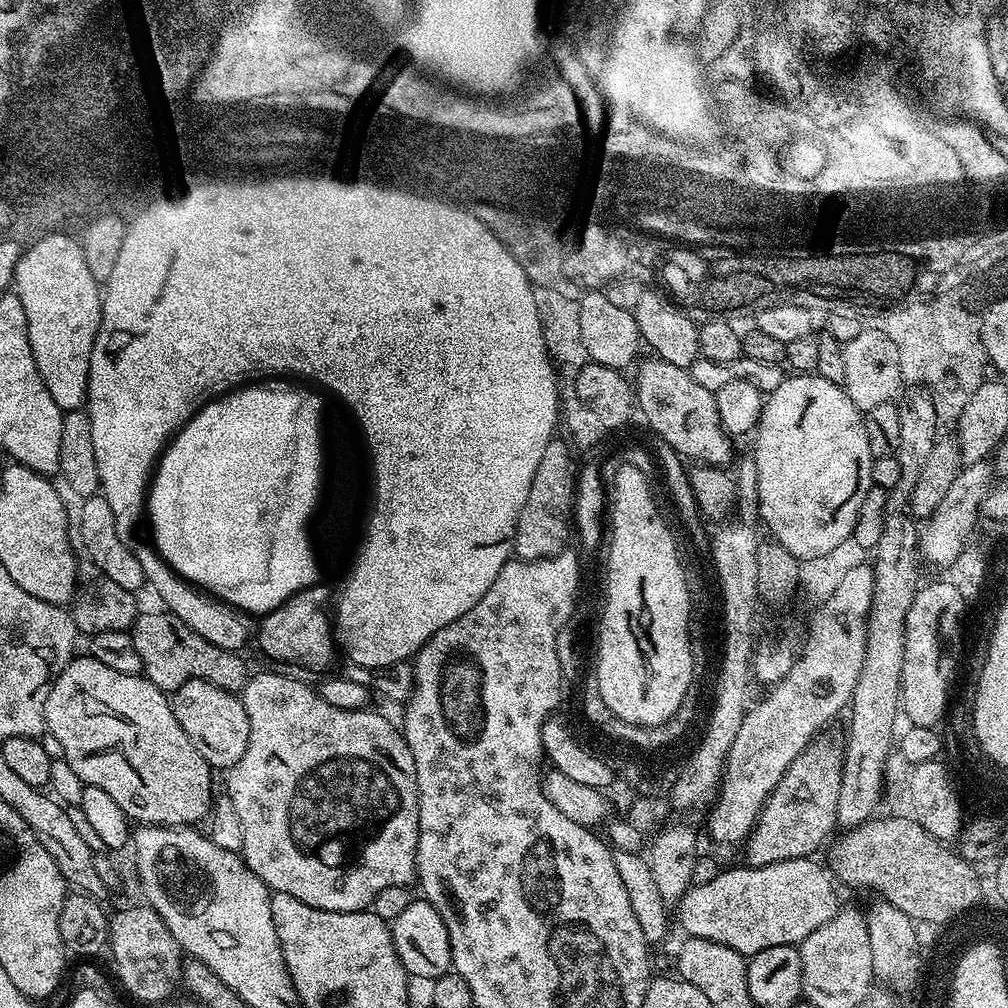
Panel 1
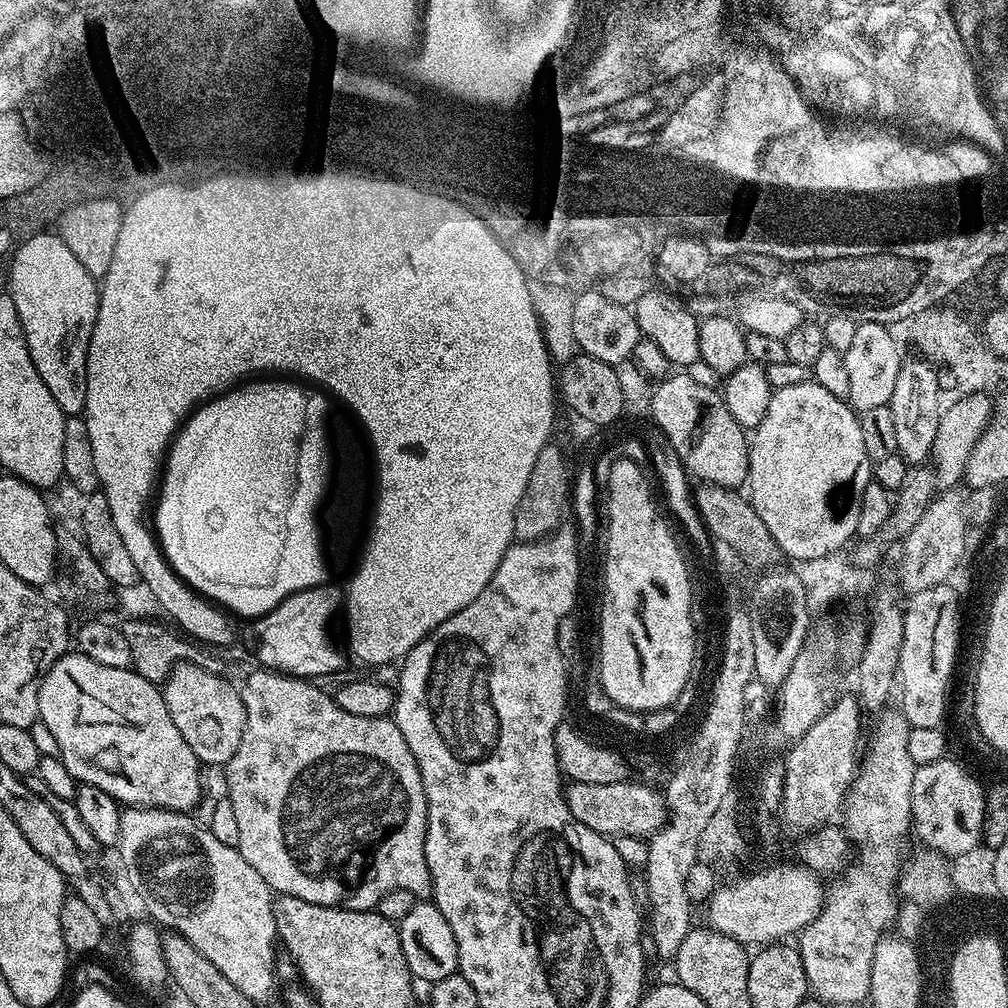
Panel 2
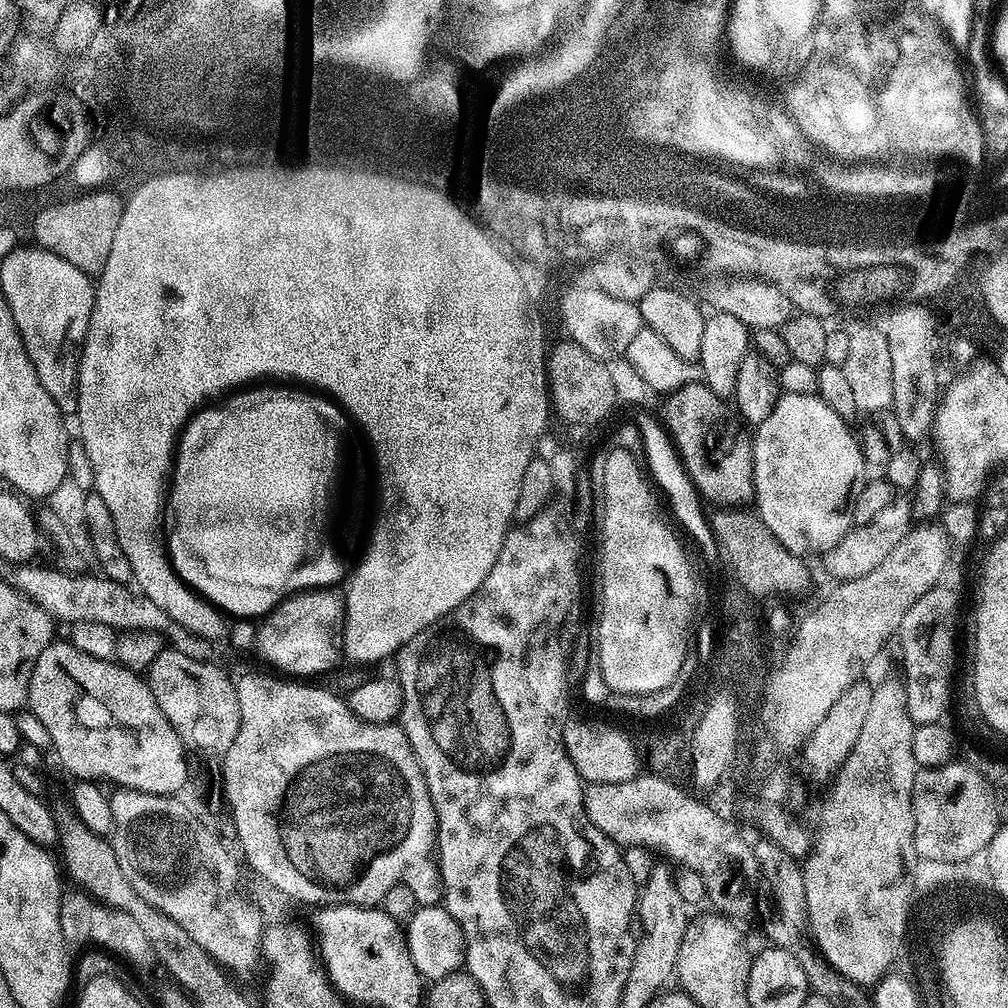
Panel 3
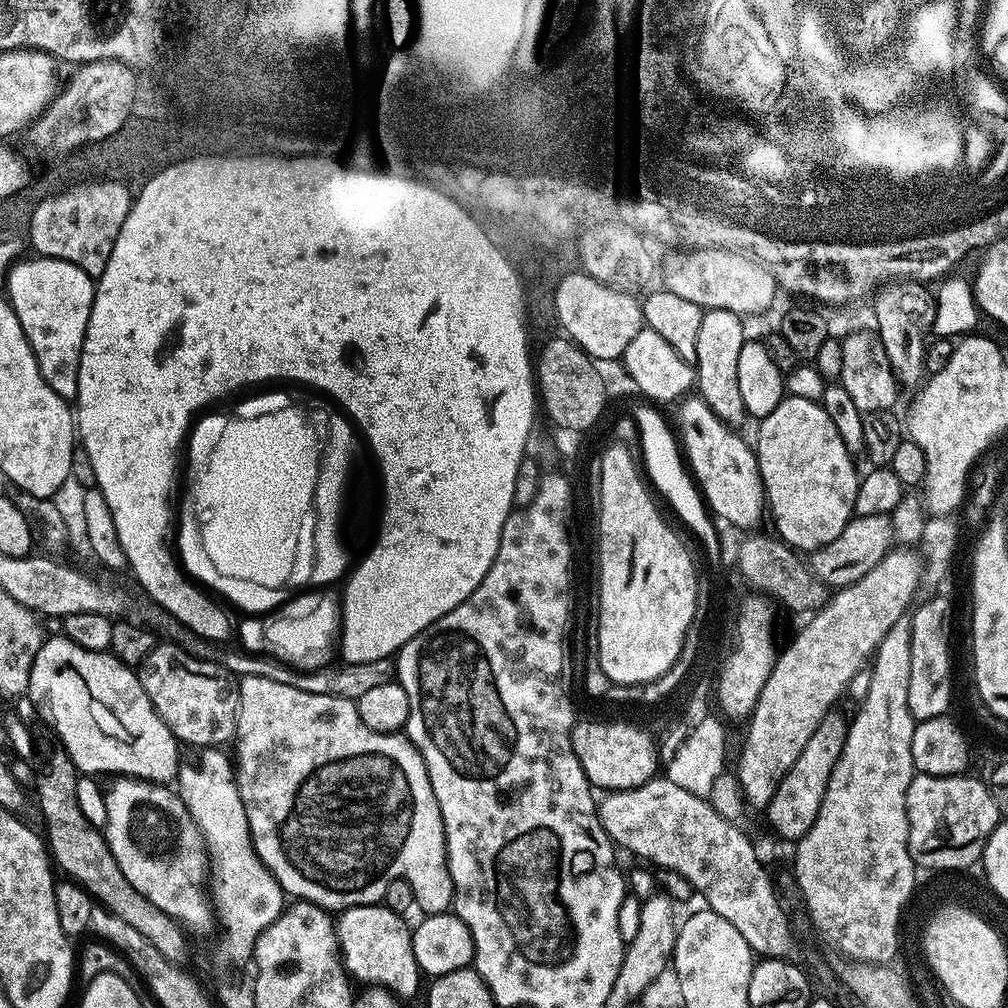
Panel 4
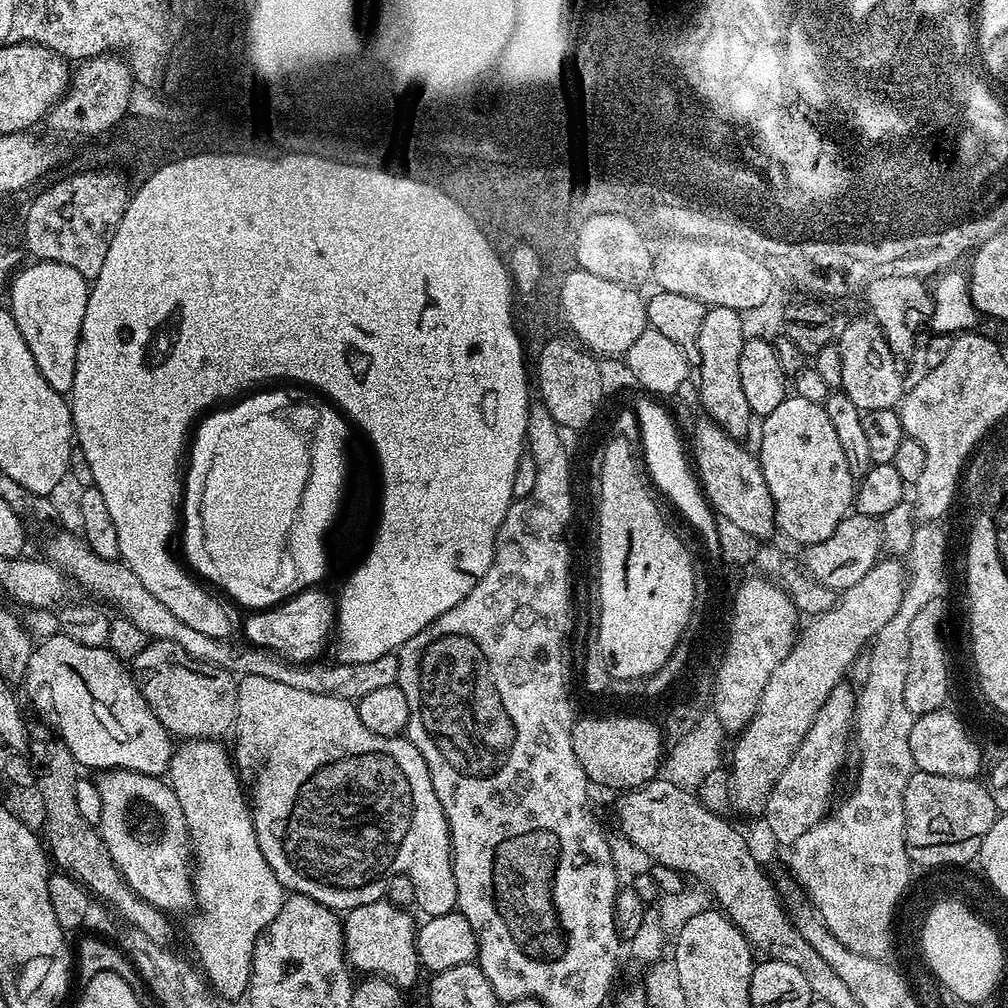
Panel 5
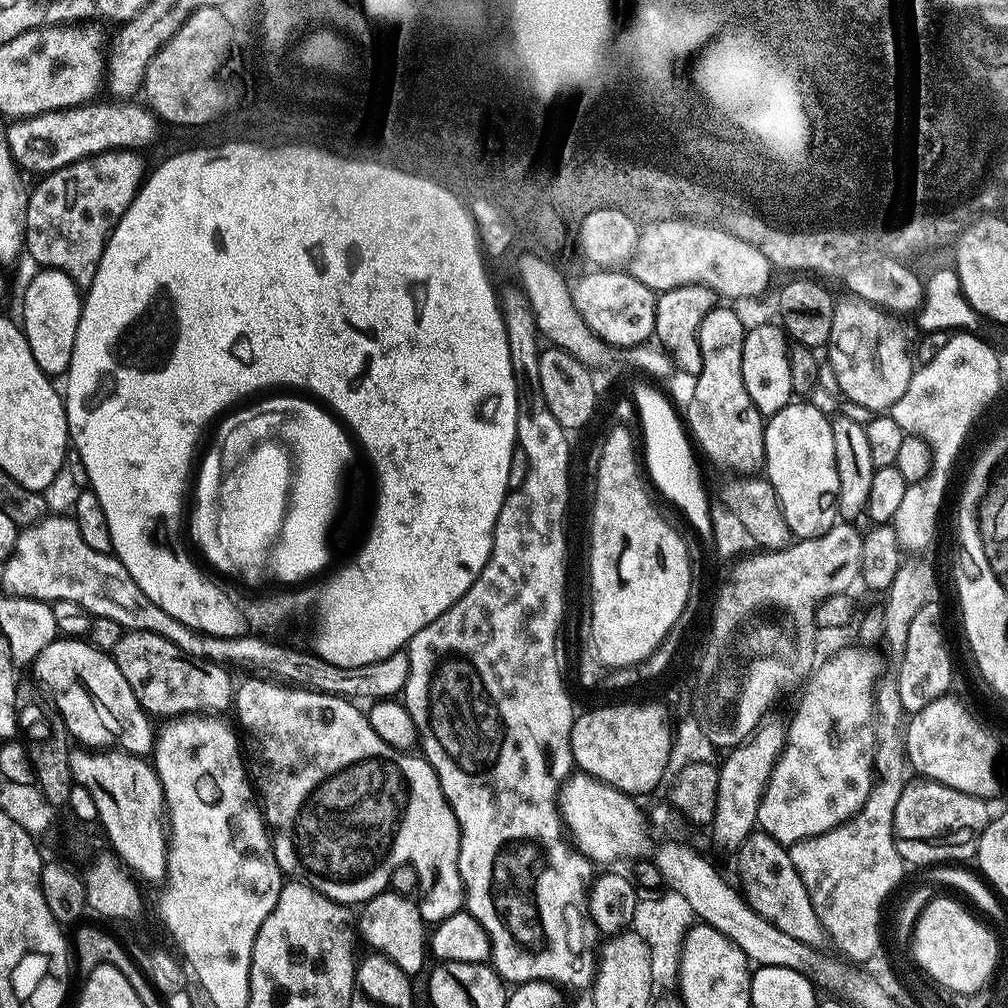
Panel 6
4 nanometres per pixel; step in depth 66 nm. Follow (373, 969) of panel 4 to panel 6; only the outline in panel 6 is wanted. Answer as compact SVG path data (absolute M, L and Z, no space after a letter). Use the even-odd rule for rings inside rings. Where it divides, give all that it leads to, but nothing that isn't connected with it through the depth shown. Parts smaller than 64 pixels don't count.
M391 890L383 891L377 896L369 895L359 909L359 939L361 936L372 947L369 949L373 953L390 958L390 962L394 962L410 978L415 977L415 972L425 971L426 925L420 913L420 905L411 896L402 896Z

